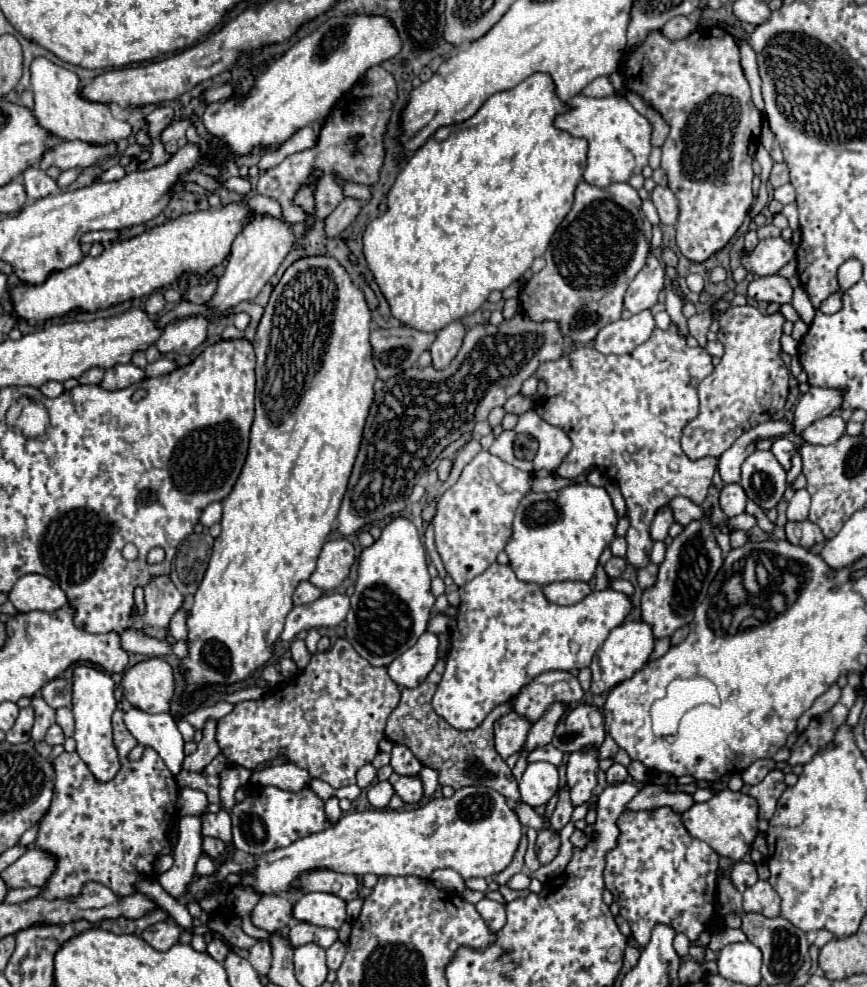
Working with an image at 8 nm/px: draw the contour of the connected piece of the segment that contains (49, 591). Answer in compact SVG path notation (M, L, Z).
M24 575L10 591L10 601L20 613L46 611L54 613L68 603L64 591L44 575Z

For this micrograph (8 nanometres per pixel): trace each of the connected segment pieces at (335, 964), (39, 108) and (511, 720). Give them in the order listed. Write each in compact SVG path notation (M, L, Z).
M336 941L330 949L326 949L326 957L328 957L328 969L332 971L338 971L338 967L342 965L344 961L344 955L346 955L346 947L342 941Z
M34 59L30 65L32 73L32 93L34 93L34 115L40 127L44 127L50 137L60 141L84 141L90 145L106 145L118 139L126 139L132 133L132 127L126 121L118 121L110 115L108 105L92 103L80 97L80 79L48 59Z
M510 711L498 723L494 723L494 747L502 759L508 759L510 755L518 753L524 747L526 735L530 731L530 723Z

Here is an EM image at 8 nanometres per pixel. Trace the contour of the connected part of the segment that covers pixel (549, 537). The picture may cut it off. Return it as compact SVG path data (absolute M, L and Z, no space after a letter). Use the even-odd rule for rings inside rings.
M568 485L552 493L526 493L516 509L512 535L504 551L520 581L548 585L554 581L590 581L602 551L612 543L618 515L602 487Z

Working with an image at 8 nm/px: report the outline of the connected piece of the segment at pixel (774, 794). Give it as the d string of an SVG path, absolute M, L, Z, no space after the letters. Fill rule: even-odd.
M774 769L758 785L752 785L752 787L744 785L742 793L750 795L750 797L754 797L758 801L758 817L768 821L774 815L776 803L778 803L784 789L786 789L786 785L784 785L782 771Z

